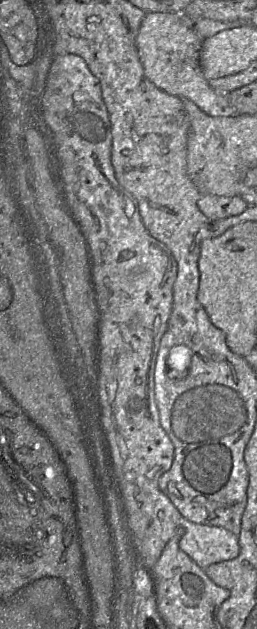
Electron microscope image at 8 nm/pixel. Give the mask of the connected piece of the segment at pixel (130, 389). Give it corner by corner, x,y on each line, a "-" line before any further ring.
74,54
54,56
41,98
41,110
54,137
58,177
66,205
88,245
92,284
99,312
97,366
100,420
110,445
137,557
141,565
152,568
166,543
178,529
183,529
179,546
201,568
234,559
240,552
237,535
222,527
186,519
159,487
160,477
172,465
174,446
160,424
154,391
155,367
160,341
172,311
177,264
170,251
149,235
139,216
136,201
120,185
115,175
111,162
111,125
100,82
81,57

